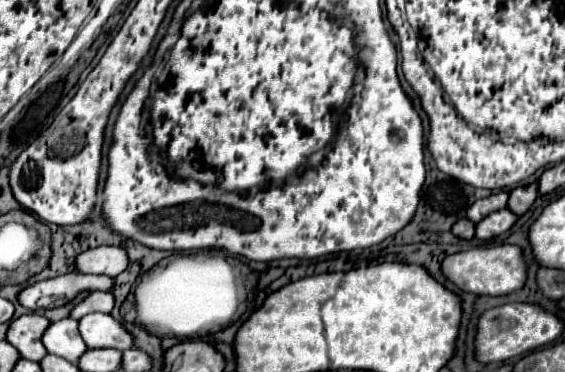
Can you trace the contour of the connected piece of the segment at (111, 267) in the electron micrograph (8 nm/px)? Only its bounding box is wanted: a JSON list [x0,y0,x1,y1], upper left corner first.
[75,247,127,277]

